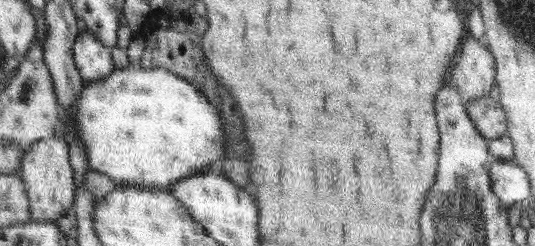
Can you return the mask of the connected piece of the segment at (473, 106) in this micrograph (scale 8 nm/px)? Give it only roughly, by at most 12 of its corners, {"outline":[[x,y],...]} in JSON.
{"outline":[[490,95],[470,100],[466,108],[487,140],[508,131],[500,100]]}

